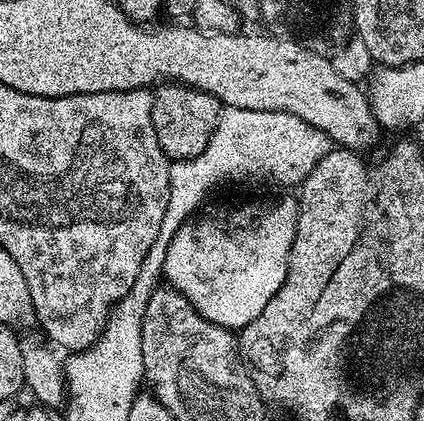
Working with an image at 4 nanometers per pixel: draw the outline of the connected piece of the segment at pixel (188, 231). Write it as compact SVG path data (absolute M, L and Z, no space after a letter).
M295 197L280 198L277 202L244 202L229 210L212 210L209 214L197 213L187 222L175 227L168 251L163 251L164 269L162 278L178 293L184 294L190 304L206 320L224 326L233 332L244 329L262 308L270 304L274 292L282 288L288 271L290 248L294 244L296 225L300 215L300 204Z

